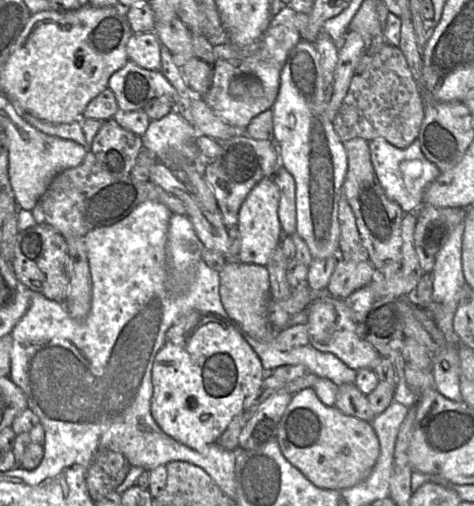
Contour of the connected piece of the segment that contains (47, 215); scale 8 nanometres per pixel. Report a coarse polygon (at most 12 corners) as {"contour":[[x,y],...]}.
{"contour":[[88,151],[58,173],[31,213],[64,238],[113,225],[156,201],[151,181],[115,176]]}

